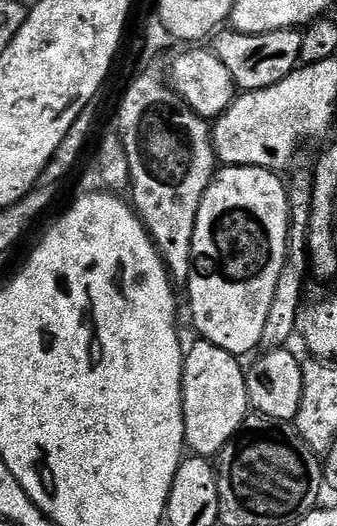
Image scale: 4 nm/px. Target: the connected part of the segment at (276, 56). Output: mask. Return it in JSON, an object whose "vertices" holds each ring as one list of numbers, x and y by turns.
{"vertices":[[293,28,265,32,264,34,244,34,233,30,222,30,213,37,212,51,228,66,228,74,243,89,267,88,280,82,300,64,301,31]]}

